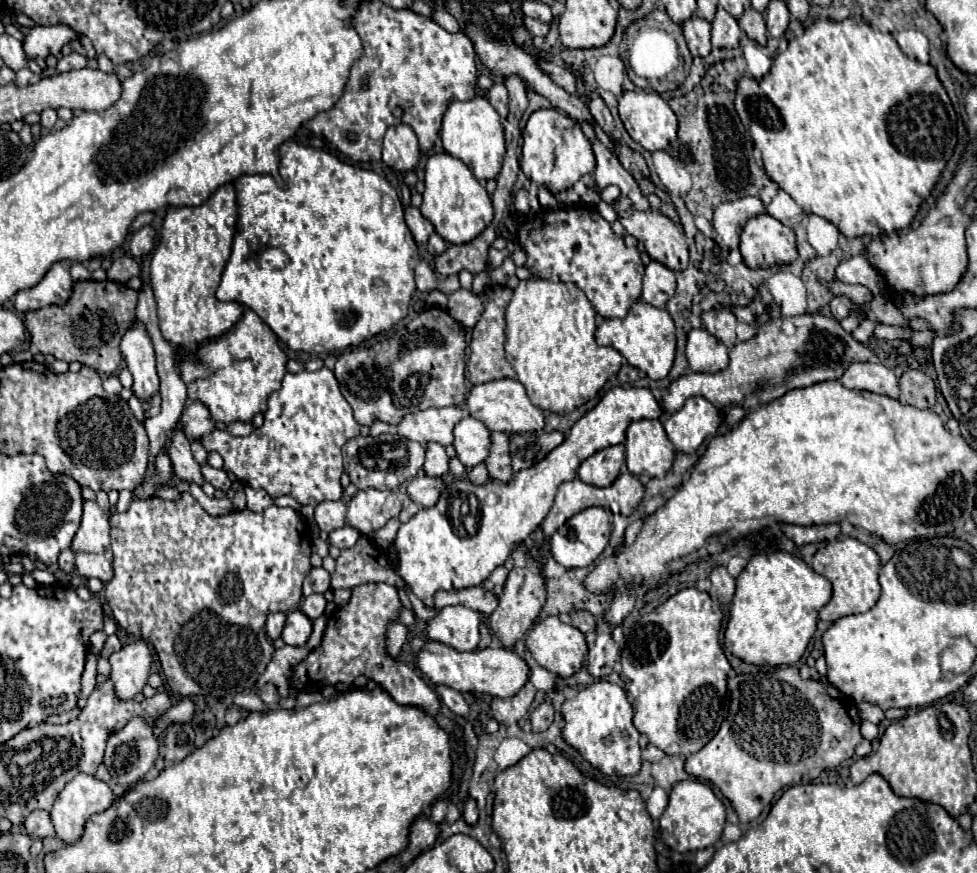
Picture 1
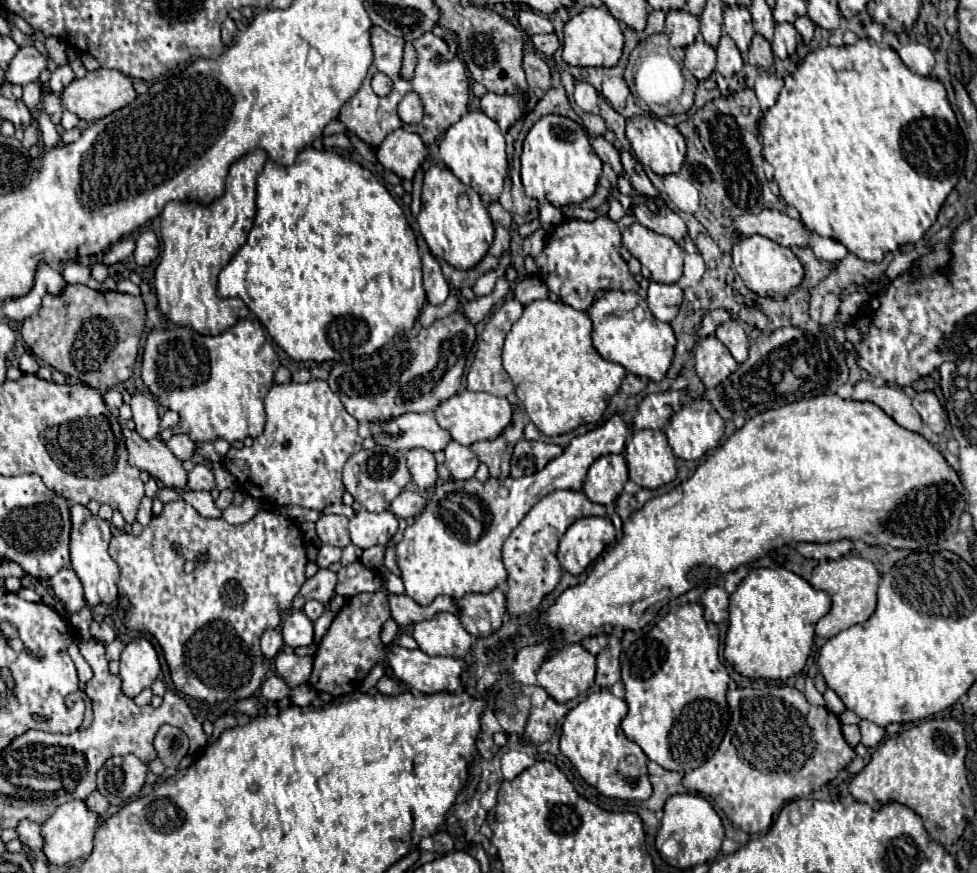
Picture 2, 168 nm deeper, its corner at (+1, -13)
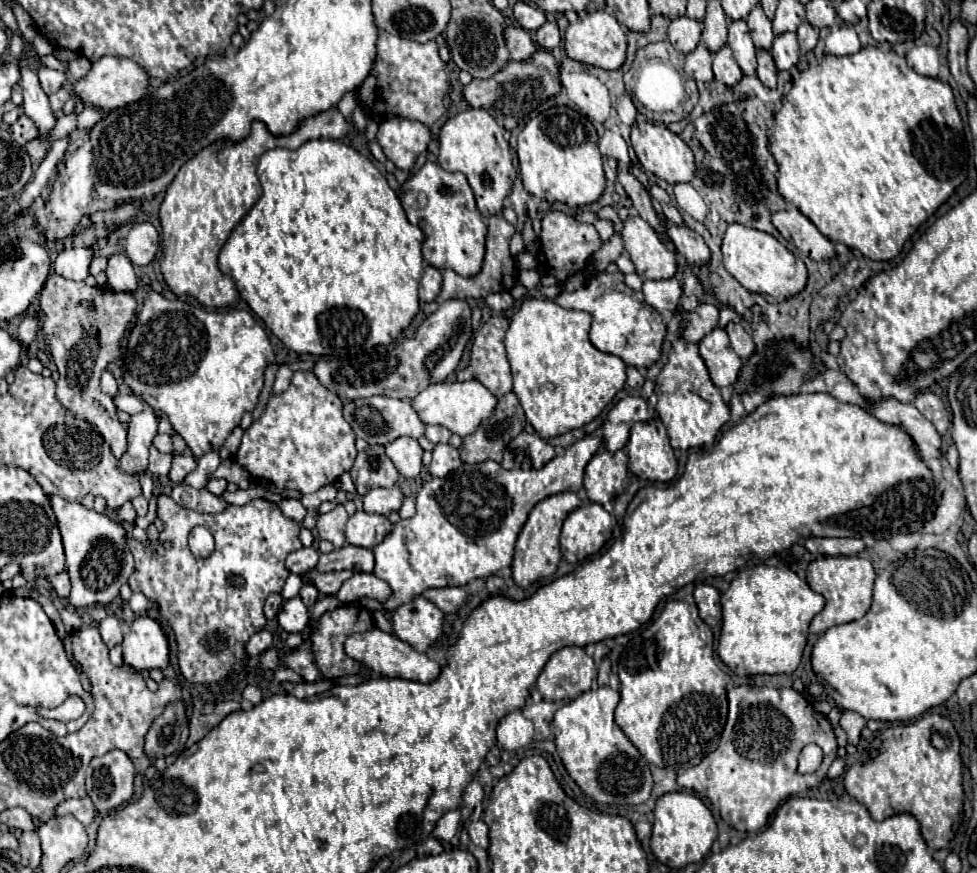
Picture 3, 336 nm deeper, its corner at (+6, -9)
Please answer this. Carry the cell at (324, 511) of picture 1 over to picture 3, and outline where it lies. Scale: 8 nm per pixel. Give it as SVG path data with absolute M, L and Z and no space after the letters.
M338 505L336 509L332 509L330 513L318 515L316 529L318 529L320 539L330 541L338 549L344 547L346 545L346 537L344 537L344 525L346 525L346 521L348 521L348 513L344 511L342 505Z

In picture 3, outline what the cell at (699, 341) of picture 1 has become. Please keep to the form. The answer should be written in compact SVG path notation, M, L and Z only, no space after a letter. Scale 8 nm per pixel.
M716 327L698 343L700 357L704 359L710 379L716 387L728 387L736 381L738 369L742 367L740 357L730 349L728 335L724 329Z

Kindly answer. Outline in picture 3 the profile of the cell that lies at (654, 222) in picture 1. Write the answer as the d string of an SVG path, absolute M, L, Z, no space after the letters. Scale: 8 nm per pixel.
M628 217L622 229L624 249L636 273L644 279L670 279L678 271L676 251L660 241L656 231L640 217Z

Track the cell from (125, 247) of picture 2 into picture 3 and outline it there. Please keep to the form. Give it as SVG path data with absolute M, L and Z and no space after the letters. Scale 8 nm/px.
M72 247L58 253L54 261L54 271L64 279L84 281L88 277L88 265L94 259L94 247Z

